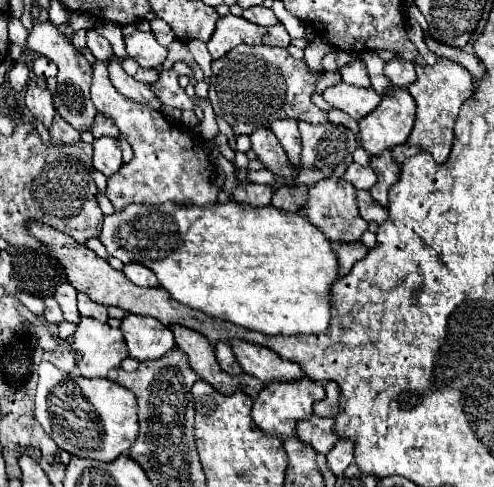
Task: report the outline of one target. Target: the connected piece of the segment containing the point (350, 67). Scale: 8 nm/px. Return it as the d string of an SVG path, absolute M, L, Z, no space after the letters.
M353 60L349 64L345 64L343 68L339 68L341 76L343 76L343 82L345 84L353 84L353 86L371 86L369 82L369 74L367 74L367 66L361 62L361 60Z

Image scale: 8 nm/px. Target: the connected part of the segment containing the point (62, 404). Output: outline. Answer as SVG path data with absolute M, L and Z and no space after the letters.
M51 362L39 364L39 386L35 394L35 420L43 426L43 430L55 440L55 444L79 458L93 458L111 462L121 454L129 454L129 448L137 440L139 434L139 420L137 420L137 400L131 390L111 382L107 378L71 378L55 368Z

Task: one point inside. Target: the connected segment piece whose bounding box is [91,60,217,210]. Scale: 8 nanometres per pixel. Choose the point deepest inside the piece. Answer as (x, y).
(169, 165)

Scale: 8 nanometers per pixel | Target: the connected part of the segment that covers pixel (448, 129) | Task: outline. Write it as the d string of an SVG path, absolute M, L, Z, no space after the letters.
M441 58L435 66L419 66L417 64L417 80L413 84L409 84L407 90L411 92L411 96L417 102L415 126L411 130L411 136L407 138L407 144L421 146L421 150L429 152L437 164L443 164L451 152L453 124L457 120L457 114L459 114L463 102L473 96L475 82L463 66Z

